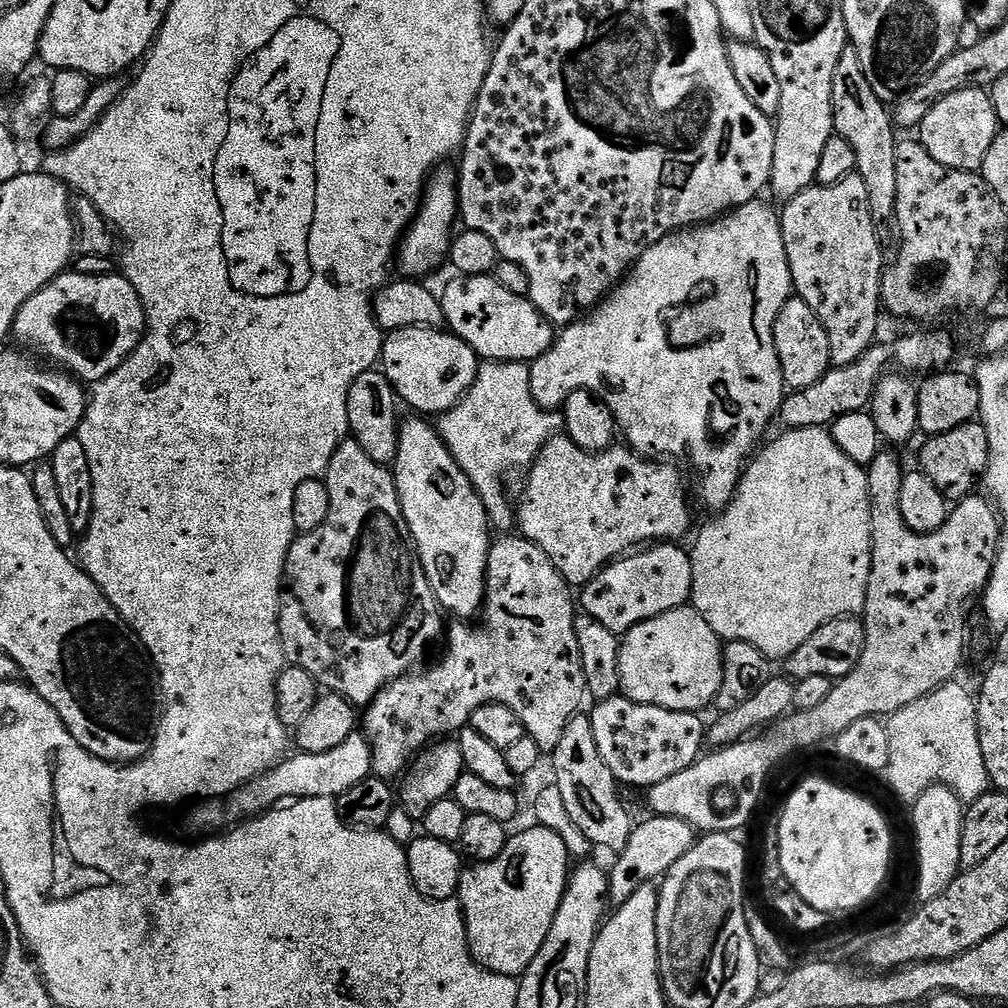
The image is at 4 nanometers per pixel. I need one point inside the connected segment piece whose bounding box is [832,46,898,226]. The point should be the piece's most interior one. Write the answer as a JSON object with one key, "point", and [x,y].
{"point":[865,121]}

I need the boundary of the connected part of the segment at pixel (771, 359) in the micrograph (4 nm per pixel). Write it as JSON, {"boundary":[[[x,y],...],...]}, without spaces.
{"boundary":[[[753,202],[734,208],[723,216],[707,223],[697,224],[691,228],[681,228],[672,232],[662,242],[650,246],[642,258],[628,269],[627,276],[583,318],[567,325],[564,332],[553,339],[552,345],[531,361],[529,367],[530,390],[532,399],[540,408],[547,410],[563,409],[566,398],[574,394],[574,390],[593,392],[595,396],[606,402],[616,419],[617,429],[626,439],[627,447],[640,456],[649,458],[676,458],[685,456],[696,471],[696,488],[700,491],[700,500],[712,510],[723,510],[734,498],[740,477],[744,474],[746,461],[761,447],[762,441],[769,435],[768,427],[780,415],[780,407],[786,395],[786,385],[782,378],[782,366],[778,362],[778,350],[774,350],[774,322],[778,318],[778,310],[793,299],[792,275],[786,258],[786,246],[780,229],[780,217],[777,209],[768,204]]]}

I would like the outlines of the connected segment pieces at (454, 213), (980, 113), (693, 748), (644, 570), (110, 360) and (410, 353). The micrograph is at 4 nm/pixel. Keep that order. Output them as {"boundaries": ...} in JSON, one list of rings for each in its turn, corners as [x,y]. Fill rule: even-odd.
{"boundaries":[[[[440,166],[433,171],[426,181],[424,194],[419,208],[416,210],[408,231],[404,233],[398,249],[398,268],[408,278],[428,278],[435,268],[445,267],[448,252],[452,248],[454,231],[452,227],[458,224],[460,211],[460,194],[458,191],[458,176],[448,166]]],[[[963,88],[954,94],[946,94],[946,98],[938,101],[930,114],[922,118],[918,139],[930,158],[934,158],[934,162],[942,162],[942,166],[950,166],[950,170],[980,172],[984,166],[986,150],[990,150],[994,138],[1001,130],[1002,125],[994,110],[991,95],[982,88]]],[[[623,694],[601,700],[595,707],[590,712],[594,738],[598,741],[602,762],[610,766],[610,774],[621,785],[650,789],[658,782],[666,782],[666,778],[674,778],[674,774],[682,774],[705,751],[706,724],[704,728],[697,713],[646,706]]],[[[656,542],[606,565],[589,584],[583,585],[581,596],[579,593],[578,604],[583,615],[595,618],[606,630],[623,637],[634,626],[658,618],[658,614],[666,614],[666,610],[685,607],[692,598],[694,570],[689,549],[680,547],[684,546],[676,542]]],[[[75,270],[65,271],[45,288],[38,290],[38,294],[34,294],[34,298],[30,298],[22,310],[18,310],[11,335],[17,336],[25,344],[21,344],[25,349],[31,350],[37,357],[45,356],[40,357],[45,361],[53,360],[48,362],[67,370],[85,385],[94,386],[99,380],[104,380],[118,370],[124,359],[140,345],[146,331],[144,307],[138,298],[138,290],[130,286],[124,275],[108,275],[87,276]]],[[[407,328],[389,332],[384,338],[380,360],[384,376],[391,382],[397,397],[416,411],[413,413],[428,418],[439,417],[460,403],[474,386],[478,369],[474,349],[444,328]]]]}

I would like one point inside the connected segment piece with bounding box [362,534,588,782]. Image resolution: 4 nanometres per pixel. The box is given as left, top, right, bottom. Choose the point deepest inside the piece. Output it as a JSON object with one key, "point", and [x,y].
{"point":[526,656]}

